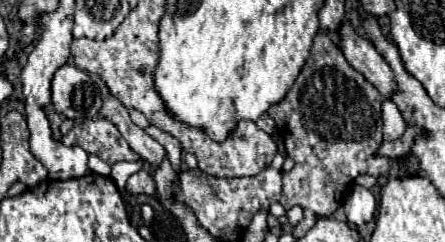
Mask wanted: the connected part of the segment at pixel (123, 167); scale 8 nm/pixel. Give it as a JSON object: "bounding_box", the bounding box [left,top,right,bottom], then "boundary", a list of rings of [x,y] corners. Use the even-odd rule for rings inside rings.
{"bounding_box":[111,160,145,190],"boundary":[[[137,160],[137,162],[117,162],[117,164],[113,166],[113,170],[111,170],[111,176],[113,176],[113,182],[117,184],[117,188],[123,190],[127,178],[129,178],[131,174],[139,172],[139,170],[143,168],[143,164],[145,164],[143,160]]]}

